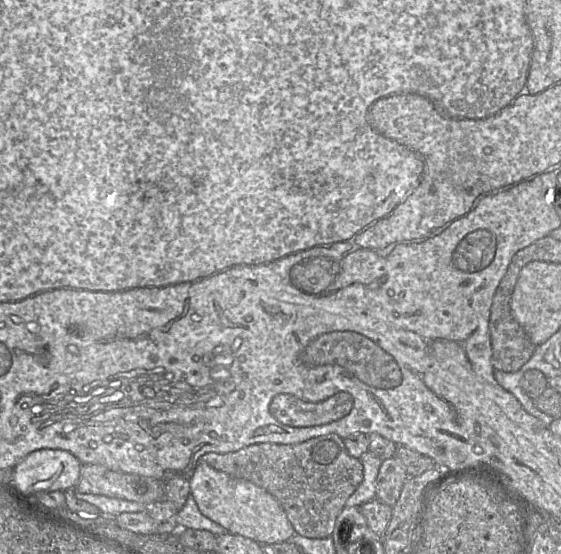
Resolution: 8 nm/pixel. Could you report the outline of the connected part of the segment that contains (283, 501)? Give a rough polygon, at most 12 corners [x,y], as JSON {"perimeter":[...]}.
{"perimeter":[[336,434],[200,460],[266,490],[331,537],[363,480]]}

